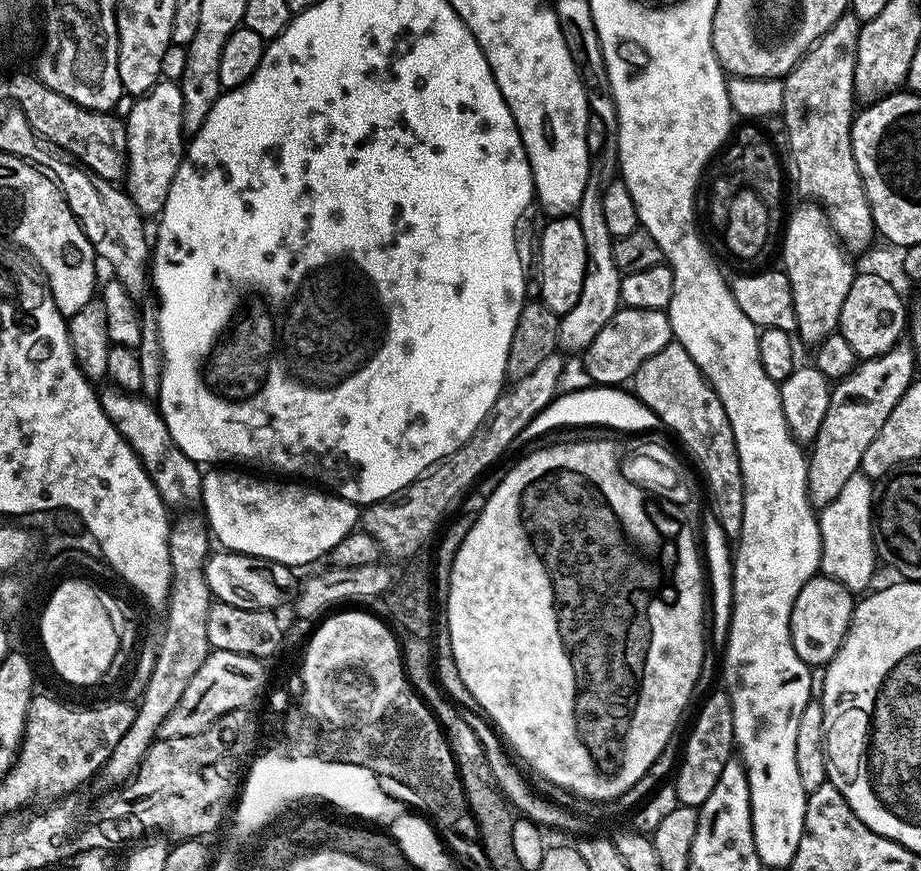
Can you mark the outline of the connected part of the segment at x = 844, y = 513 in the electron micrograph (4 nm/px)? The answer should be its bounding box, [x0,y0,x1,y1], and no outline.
[818,471,878,594]

